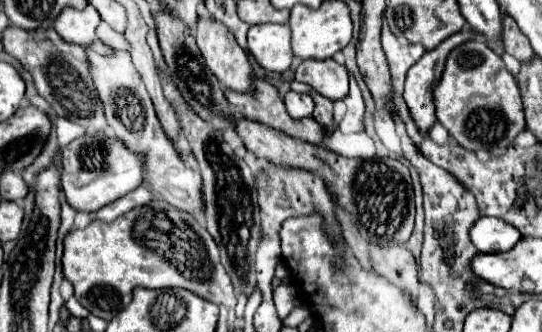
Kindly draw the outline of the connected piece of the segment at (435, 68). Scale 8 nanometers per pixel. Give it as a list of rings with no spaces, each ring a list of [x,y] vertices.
[[[472,31],[454,33],[452,37],[442,41],[436,49],[426,51],[422,59],[410,67],[404,85],[404,101],[422,135],[426,135],[436,123],[434,103],[432,103],[432,89],[436,83],[436,75],[442,75],[448,53],[460,43],[468,41],[472,35],[474,35]]]

